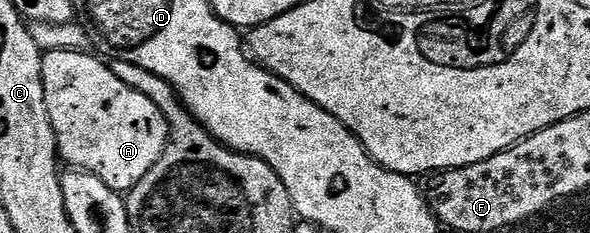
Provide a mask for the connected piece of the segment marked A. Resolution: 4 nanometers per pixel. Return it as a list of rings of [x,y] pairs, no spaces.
[[[45,51],[42,56],[44,100],[48,100],[48,116],[56,132],[61,161],[100,176],[108,188],[129,192],[148,176],[152,164],[160,160],[168,127],[157,101],[133,90],[105,64],[101,57],[90,52]]]

